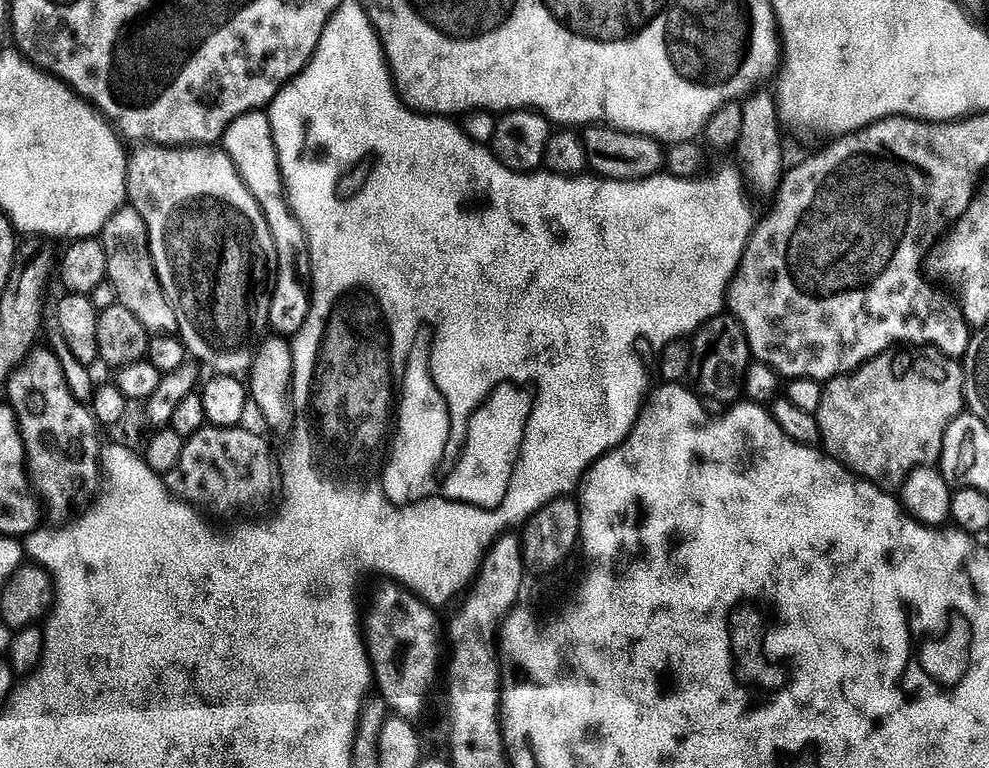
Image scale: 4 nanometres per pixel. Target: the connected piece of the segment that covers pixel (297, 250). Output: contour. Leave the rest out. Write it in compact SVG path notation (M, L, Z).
M257 110L238 117L224 133L222 148L232 159L250 194L264 212L270 234L274 238L274 246L278 250L280 273L272 289L270 325L273 329L280 328L278 332L281 337L294 338L310 314L312 297L306 278L312 275L312 259L308 257L308 239L304 227L288 205L284 179L280 173L280 159L276 153L276 143L272 140L272 124L267 115Z

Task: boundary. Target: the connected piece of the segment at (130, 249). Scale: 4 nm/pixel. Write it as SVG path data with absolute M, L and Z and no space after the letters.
M125 206L106 222L102 233L106 250L108 281L118 290L118 304L134 313L134 318L146 326L152 336L175 336L179 333L178 318L174 306L162 290L162 282L156 273L152 251L148 245L146 222L131 206Z

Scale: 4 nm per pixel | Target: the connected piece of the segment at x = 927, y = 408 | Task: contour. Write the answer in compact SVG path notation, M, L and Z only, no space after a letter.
M900 346L875 356L854 372L827 381L822 406L818 406L815 417L820 427L820 444L827 455L869 484L885 490L900 490L904 479L915 468L932 466L939 461L946 430L950 430L965 408L964 365L959 359L943 356L931 346Z

